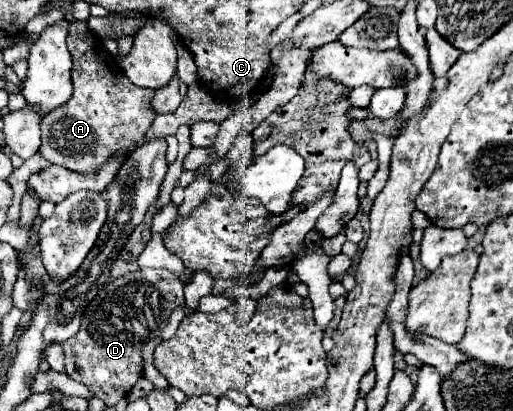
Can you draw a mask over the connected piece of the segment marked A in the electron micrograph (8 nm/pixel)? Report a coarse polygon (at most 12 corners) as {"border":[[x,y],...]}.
{"border":[[86,22],[66,40],[74,94],[40,154],[88,174],[144,138],[154,90],[132,84]]}

